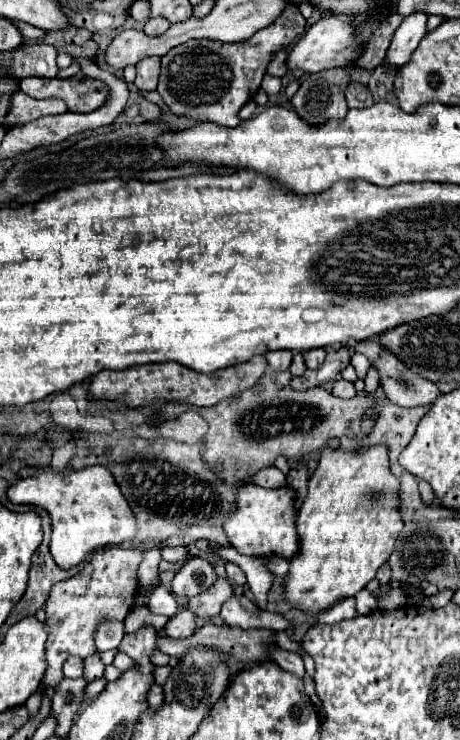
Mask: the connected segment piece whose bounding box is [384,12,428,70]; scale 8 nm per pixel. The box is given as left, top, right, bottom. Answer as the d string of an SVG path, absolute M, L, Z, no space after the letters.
M416 12L404 18L386 52L386 58L384 58L386 66L398 70L402 64L408 64L412 52L418 48L422 36L426 34L426 20L428 20L428 14L422 14L422 12Z

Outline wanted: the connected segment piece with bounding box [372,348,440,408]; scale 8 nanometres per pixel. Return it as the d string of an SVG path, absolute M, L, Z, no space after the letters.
M382 348L372 366L380 374L380 386L384 388L386 398L398 406L430 406L440 396L434 382L414 376L414 372L402 368L402 362L390 350Z

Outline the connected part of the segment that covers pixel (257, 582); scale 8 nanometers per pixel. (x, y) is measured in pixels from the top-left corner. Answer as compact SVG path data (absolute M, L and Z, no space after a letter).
M224 546L224 548L216 548L210 552L218 552L222 558L228 558L232 562L236 562L248 580L248 586L252 591L255 603L260 610L266 610L267 594L272 586L272 574L268 570L268 564L262 558L254 558L254 556L242 556L238 554L234 548Z

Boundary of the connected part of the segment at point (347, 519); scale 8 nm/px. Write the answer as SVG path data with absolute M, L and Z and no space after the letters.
M376 444L376 446L370 446L370 448L360 448L360 450L344 450L344 448L332 448L332 446L326 446L322 450L322 456L320 456L320 462L318 462L318 468L314 470L314 474L310 476L310 486L308 486L308 496L298 512L298 534L300 534L300 554L296 558L290 560L290 572L286 576L286 582L284 582L284 590L286 590L286 598L288 602L294 606L294 608L300 608L304 610L308 616L316 616L318 612L324 612L326 608L330 608L332 604L336 604L340 598L348 598L348 596L354 596L356 592L360 592L374 576L376 576L376 570L390 558L392 550L394 550L394 542L404 526L404 520L402 516L398 514L398 508L400 508L400 482L398 478L394 478L394 474L390 472L390 464L388 464L388 448L386 444Z

